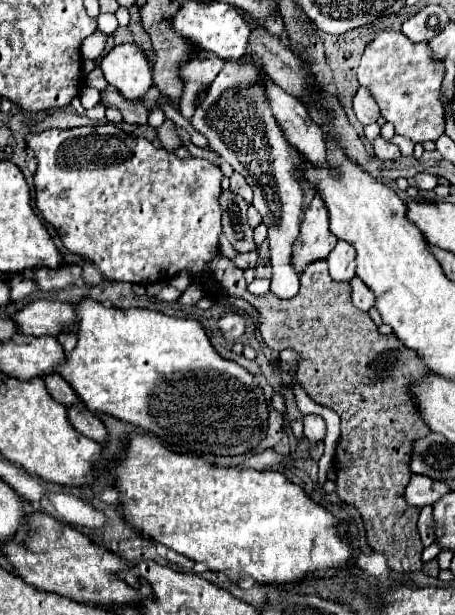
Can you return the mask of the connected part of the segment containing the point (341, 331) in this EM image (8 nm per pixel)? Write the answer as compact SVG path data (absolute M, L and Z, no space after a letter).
M216 256L212 262L214 272L218 274L216 278L220 280L222 286L226 286L226 292L230 292L236 298L242 298L250 302L258 312L260 320L264 320L264 342L272 350L282 350L282 348L294 348L300 352L300 366L296 380L298 384L306 390L306 394L322 404L338 412L340 422L342 422L342 434L338 440L336 456L336 492L340 498L352 506L358 508L364 528L366 528L366 538L368 544L372 546L374 552L380 552L386 560L388 566L396 572L418 572L422 570L422 560L420 554L424 550L416 522L420 516L420 508L412 508L404 502L402 490L406 482L410 480L410 458L412 458L412 446L418 438L424 438L432 430L426 426L422 420L416 400L410 392L412 386L416 386L422 378L430 376L430 368L422 362L418 352L406 348L396 334L380 334L378 326L370 320L370 316L362 310L358 310L352 300L350 300L350 284L348 282L334 282L328 274L326 260L310 262L306 270L300 274L300 292L290 298L281 300L276 298L271 292L254 296L246 288L244 280L244 270L240 270L232 260L224 256Z

